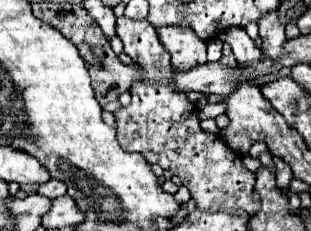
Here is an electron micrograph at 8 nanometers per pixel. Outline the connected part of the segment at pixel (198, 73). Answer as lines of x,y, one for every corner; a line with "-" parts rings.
205,62
189,72
177,72
173,70
173,80
181,92
203,92
203,94
219,94
225,96
229,90
233,90
233,82
227,78
229,70
221,66
221,62

